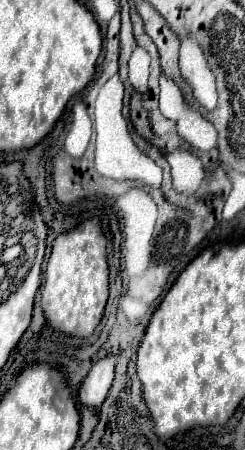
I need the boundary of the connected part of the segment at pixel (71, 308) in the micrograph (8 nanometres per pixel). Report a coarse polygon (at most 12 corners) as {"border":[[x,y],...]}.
{"border":[[98,220],[52,244],[40,302],[46,322],[78,338],[108,300]]}

